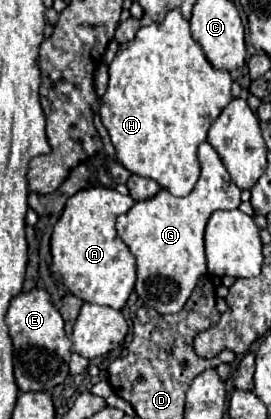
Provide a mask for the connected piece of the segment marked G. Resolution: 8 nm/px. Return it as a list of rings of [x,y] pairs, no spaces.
[[[203,142],[197,156],[201,174],[189,196],[177,198],[167,194],[167,190],[161,190],[149,200],[135,202],[127,214],[117,218],[117,234],[137,260],[135,292],[159,314],[177,314],[185,306],[199,278],[207,274],[203,230],[209,216],[215,210],[233,210],[241,204],[241,190],[233,184],[215,148],[209,142]]]

